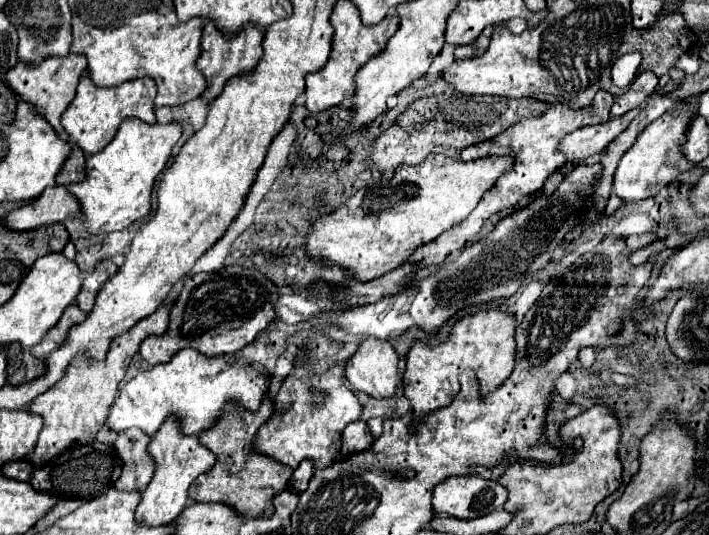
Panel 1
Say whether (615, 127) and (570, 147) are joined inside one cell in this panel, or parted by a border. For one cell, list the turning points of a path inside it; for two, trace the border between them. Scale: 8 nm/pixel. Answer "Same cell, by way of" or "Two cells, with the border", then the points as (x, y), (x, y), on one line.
Same cell, by way of (604, 136), (576, 146)

